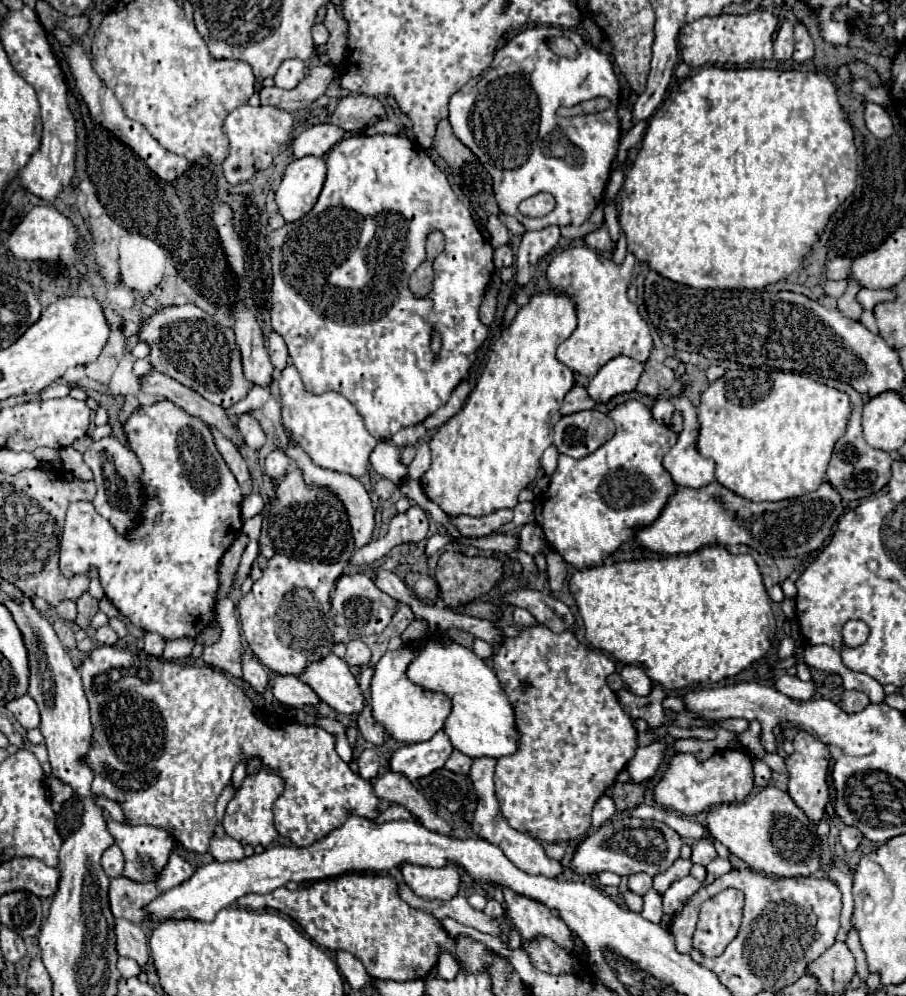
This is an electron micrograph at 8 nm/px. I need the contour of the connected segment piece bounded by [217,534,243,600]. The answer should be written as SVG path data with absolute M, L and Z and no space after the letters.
M239 534L235 538L235 542L229 546L229 550L223 554L223 558L219 560L219 590L217 590L217 600L223 600L229 594L229 588L233 584L233 574L237 572L239 560L243 554L243 534Z

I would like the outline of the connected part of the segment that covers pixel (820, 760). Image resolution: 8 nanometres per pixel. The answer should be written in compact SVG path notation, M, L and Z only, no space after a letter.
M799 732L793 738L795 752L785 760L787 772L789 772L789 796L793 802L807 814L807 818L813 824L829 822L829 816L825 812L825 806L829 804L829 784L827 784L827 770L829 770L829 750L823 742L811 738L807 732Z

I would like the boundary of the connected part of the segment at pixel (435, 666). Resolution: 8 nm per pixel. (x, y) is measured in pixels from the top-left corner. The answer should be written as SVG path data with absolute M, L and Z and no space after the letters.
M431 636L415 654L407 666L407 678L421 688L445 694L453 708L445 724L445 734L449 736L455 750L469 758L491 756L501 758L517 750L517 728L513 724L513 708L499 686L499 680L485 660L477 658L473 650L451 642L445 644L441 636Z

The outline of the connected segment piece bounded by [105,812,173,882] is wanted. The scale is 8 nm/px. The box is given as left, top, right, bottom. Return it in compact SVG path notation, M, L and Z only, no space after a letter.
M105 812L109 830L115 838L115 844L121 848L123 856L125 856L125 868L121 876L127 876L129 880L147 880L147 882L157 882L159 880L159 872L163 872L163 868L167 866L169 854L173 850L173 838L169 832L165 832L163 828L155 828L155 826L133 826L133 824L119 824L115 822L107 812Z

